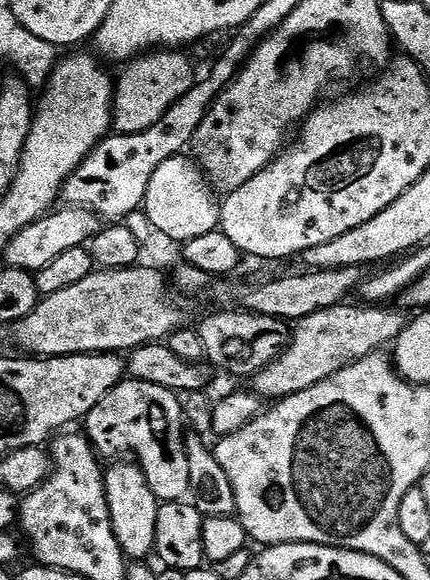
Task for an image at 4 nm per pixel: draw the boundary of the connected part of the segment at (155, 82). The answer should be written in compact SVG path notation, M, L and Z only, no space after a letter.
M150 51L145 55L139 55L125 66L122 74L117 74L114 83L114 107L112 110L112 129L114 133L139 133L152 123L156 123L168 111L172 103L176 103L181 97L196 84L194 69L190 61L182 51Z

